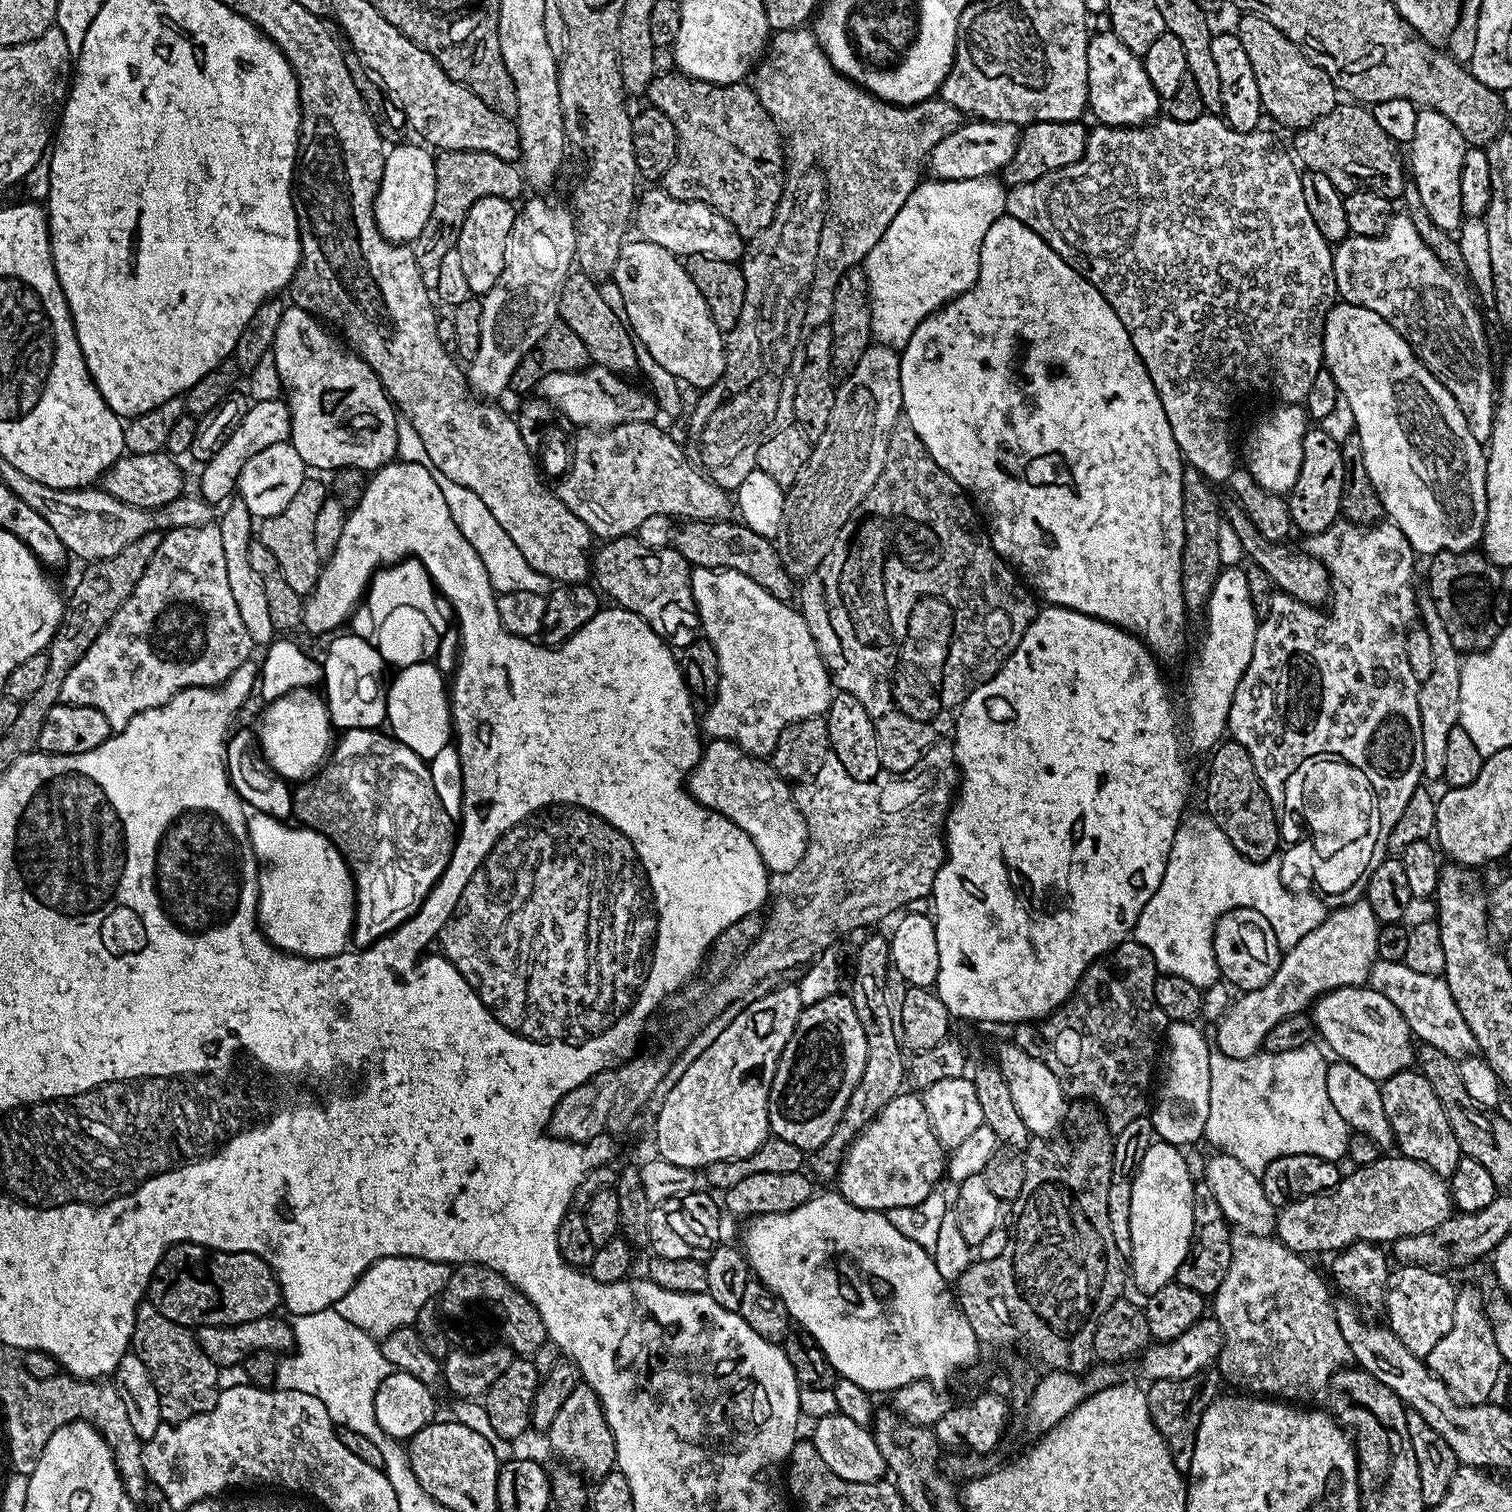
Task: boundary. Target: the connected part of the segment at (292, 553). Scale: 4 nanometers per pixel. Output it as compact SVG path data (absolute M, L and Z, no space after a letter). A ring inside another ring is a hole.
M307 478L294 498L290 499L289 505L281 513L265 519L258 528L258 538L266 546L266 550L274 554L274 559L282 570L282 578L286 578L294 594L302 598L314 590L320 577L322 562L318 558L318 550L314 550L314 521L318 510L322 510L322 502L329 499L329 496L330 488L325 481L323 484L320 480Z

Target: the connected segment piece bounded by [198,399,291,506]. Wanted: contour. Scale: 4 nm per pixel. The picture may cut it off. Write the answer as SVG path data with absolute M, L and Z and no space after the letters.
M283 399L258 400L249 403L248 412L242 418L242 422L238 422L234 434L226 438L226 446L222 446L222 450L218 450L214 458L203 461L201 468L204 469L200 472L198 495L213 506L223 505L237 491L237 480L246 462L268 446L287 441L290 434L291 410Z

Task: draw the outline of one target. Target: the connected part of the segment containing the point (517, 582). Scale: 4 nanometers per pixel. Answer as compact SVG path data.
M432 468L432 477L438 490L442 490L442 498L446 498L446 506L450 506L450 518L454 518L454 526L458 526L458 530L462 530L462 538L466 538L466 542L470 542L470 546L474 546L478 558L482 558L482 566L486 566L486 574L497 593L530 590L530 594L547 596L552 591L553 581L538 574L538 570L534 570L534 566L530 566L530 562L526 562L522 550L518 550L518 546L514 546L510 534L506 534L506 530L502 530L502 526L495 520L494 514L490 514L486 502L482 502L482 498L478 498L478 494L474 494L474 490L466 490L466 486L458 486L458 482L450 482L450 478L446 478L446 474L442 474L442 470L437 468Z

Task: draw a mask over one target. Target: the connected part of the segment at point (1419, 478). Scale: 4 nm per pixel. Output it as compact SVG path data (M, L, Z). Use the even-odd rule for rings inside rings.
M1337 302L1329 308L1324 319L1324 368L1328 369L1337 383L1337 390L1343 403L1348 403L1352 411L1352 420L1356 423L1355 435L1362 442L1362 454L1366 458L1366 474L1370 474L1370 482L1374 482L1374 490L1378 490L1378 498L1382 502L1387 519L1396 524L1398 529L1409 540L1410 546L1416 554L1425 558L1431 558L1438 552L1470 552L1473 551L1484 539L1484 527L1486 526L1486 510L1488 509L1488 495L1486 494L1486 470L1488 469L1488 457L1485 445L1479 444L1470 434L1470 426L1466 426L1466 418L1454 402L1450 390L1416 357L1416 351L1386 322L1386 318L1378 318L1374 310L1366 310L1366 306L1354 306Z

